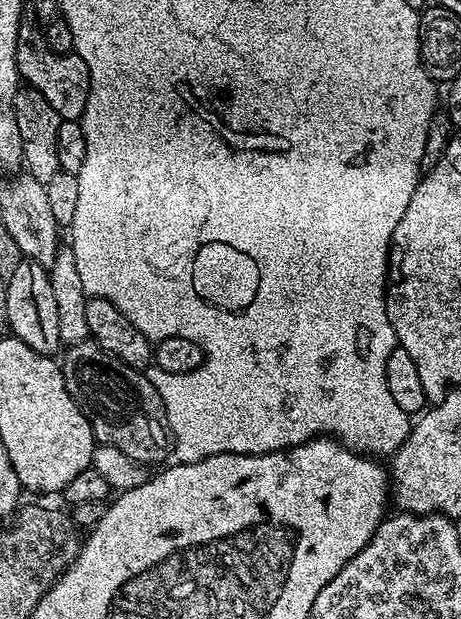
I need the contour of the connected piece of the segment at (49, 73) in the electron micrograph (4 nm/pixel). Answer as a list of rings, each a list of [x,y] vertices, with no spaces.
[[[24,35],[16,44],[16,69],[31,88],[46,95],[50,107],[58,111],[61,119],[80,121],[83,118],[90,95],[90,71],[86,63],[74,51],[56,53],[43,44],[39,36]]]

